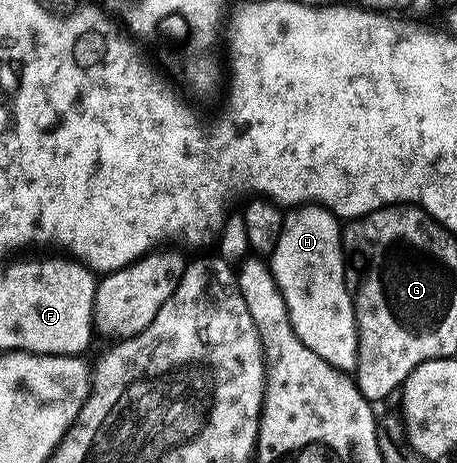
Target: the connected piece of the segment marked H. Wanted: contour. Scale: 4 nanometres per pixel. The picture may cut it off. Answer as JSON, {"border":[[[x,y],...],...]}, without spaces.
{"border":[[[304,203],[288,208],[281,227],[281,239],[277,239],[277,247],[270,255],[269,264],[271,274],[285,299],[293,331],[301,339],[301,343],[305,343],[309,351],[321,355],[321,359],[328,361],[335,369],[354,370],[359,351],[359,331],[355,324],[353,293],[349,285],[347,289],[349,269],[345,264],[340,218],[318,203]]]}

